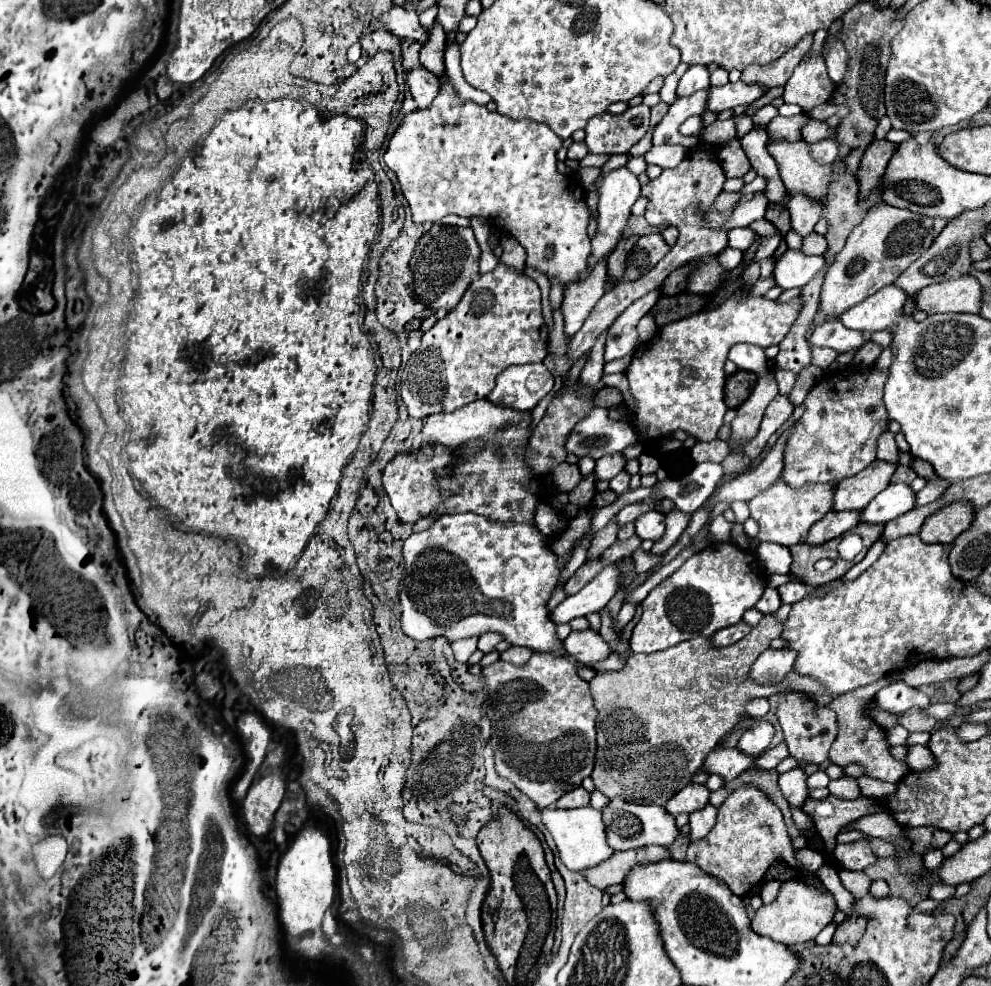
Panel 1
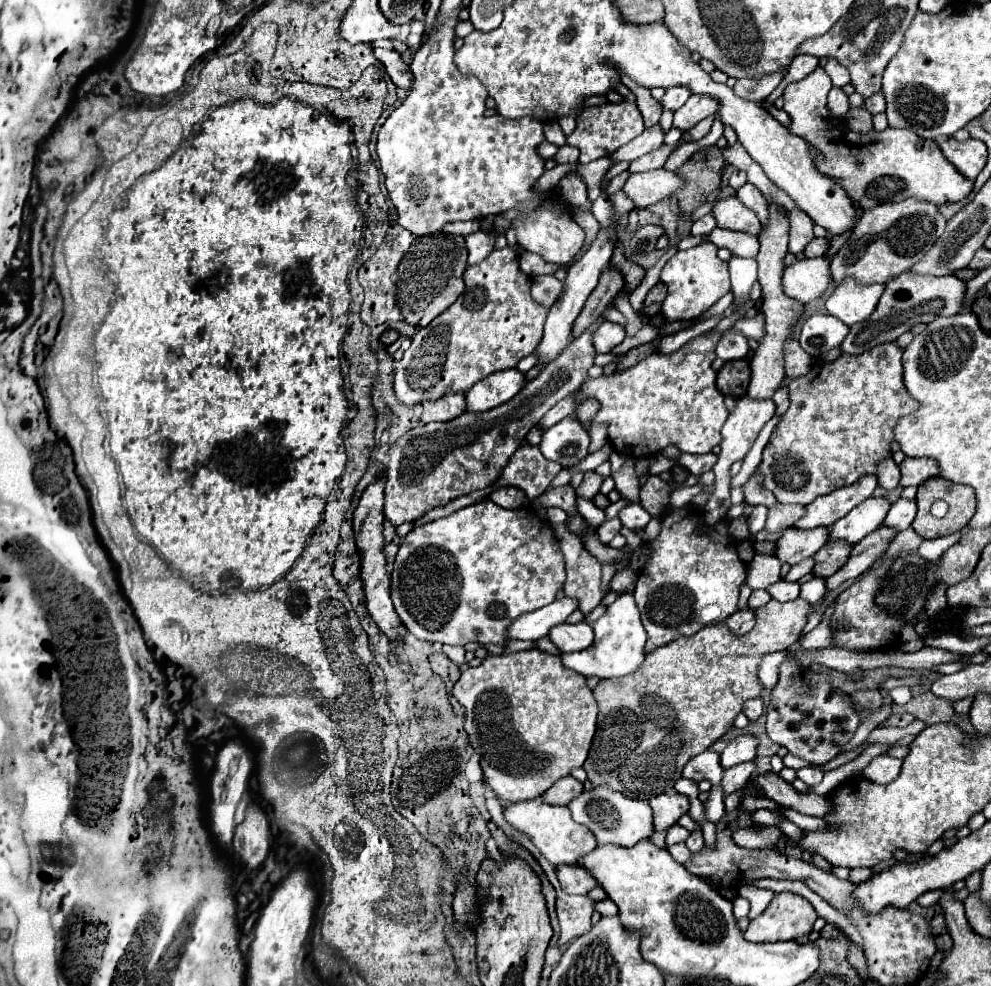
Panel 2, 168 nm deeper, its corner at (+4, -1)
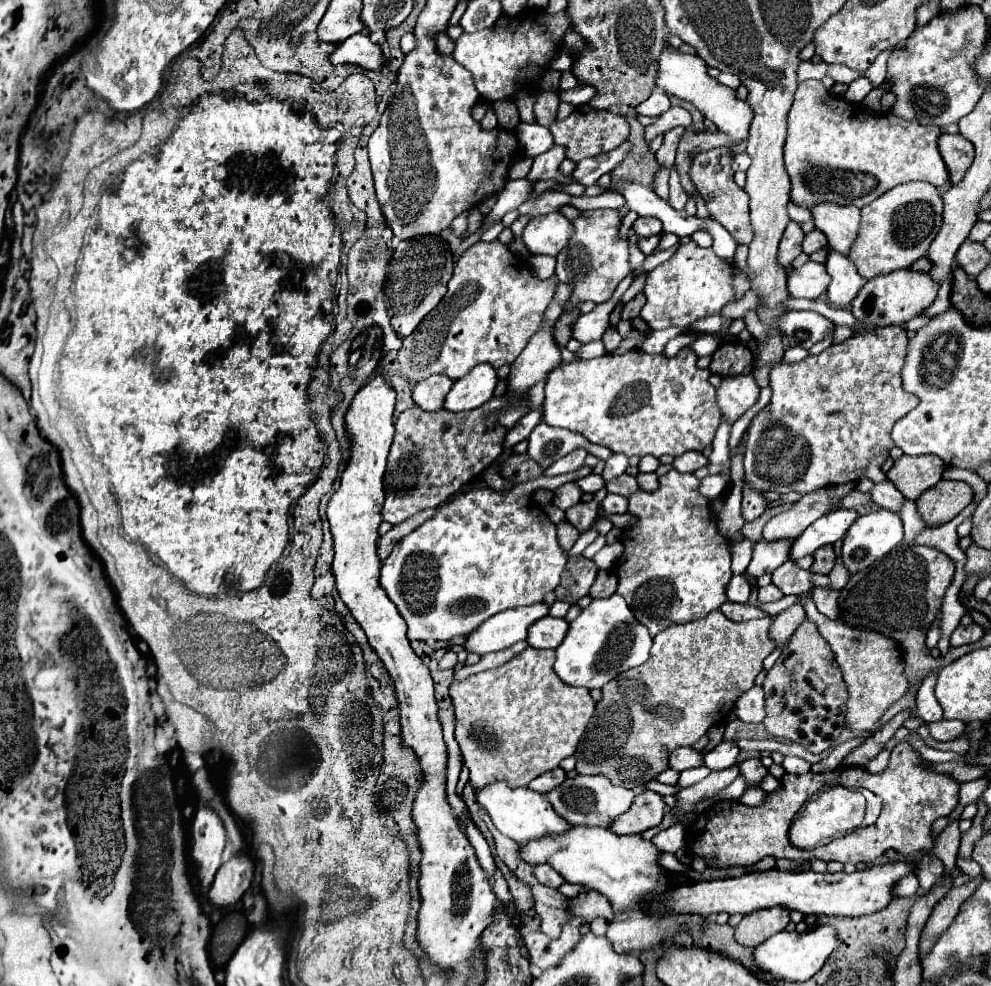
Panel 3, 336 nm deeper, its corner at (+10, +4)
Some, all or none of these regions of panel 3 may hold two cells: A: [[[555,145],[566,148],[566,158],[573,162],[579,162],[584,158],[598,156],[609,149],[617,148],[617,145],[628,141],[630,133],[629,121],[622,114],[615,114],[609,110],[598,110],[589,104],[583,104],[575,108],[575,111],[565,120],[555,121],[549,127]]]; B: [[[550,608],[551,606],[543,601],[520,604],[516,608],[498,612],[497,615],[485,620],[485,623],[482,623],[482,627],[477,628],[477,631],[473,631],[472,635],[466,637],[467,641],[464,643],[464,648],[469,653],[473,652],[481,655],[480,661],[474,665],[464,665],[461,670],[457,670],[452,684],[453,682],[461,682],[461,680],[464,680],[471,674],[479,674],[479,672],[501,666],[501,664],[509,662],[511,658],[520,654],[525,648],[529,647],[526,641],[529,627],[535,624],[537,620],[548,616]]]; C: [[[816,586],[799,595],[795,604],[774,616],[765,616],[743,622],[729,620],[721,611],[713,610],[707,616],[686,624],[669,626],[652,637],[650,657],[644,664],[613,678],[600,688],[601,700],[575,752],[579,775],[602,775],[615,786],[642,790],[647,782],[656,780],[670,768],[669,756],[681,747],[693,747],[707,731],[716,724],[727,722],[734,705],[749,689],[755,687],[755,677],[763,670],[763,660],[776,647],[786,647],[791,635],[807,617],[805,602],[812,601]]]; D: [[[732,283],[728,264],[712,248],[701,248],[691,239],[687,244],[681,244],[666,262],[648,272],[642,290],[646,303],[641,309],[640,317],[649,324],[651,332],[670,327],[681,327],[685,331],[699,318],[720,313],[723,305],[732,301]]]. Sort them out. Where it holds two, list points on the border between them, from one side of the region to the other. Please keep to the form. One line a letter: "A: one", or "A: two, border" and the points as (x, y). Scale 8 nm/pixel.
A: one
B: two, border (525, 640), (520, 639), (502, 649), (488, 651), (481, 656)
C: two, border (775, 615), (768, 631), (770, 638), (776, 646)
D: one

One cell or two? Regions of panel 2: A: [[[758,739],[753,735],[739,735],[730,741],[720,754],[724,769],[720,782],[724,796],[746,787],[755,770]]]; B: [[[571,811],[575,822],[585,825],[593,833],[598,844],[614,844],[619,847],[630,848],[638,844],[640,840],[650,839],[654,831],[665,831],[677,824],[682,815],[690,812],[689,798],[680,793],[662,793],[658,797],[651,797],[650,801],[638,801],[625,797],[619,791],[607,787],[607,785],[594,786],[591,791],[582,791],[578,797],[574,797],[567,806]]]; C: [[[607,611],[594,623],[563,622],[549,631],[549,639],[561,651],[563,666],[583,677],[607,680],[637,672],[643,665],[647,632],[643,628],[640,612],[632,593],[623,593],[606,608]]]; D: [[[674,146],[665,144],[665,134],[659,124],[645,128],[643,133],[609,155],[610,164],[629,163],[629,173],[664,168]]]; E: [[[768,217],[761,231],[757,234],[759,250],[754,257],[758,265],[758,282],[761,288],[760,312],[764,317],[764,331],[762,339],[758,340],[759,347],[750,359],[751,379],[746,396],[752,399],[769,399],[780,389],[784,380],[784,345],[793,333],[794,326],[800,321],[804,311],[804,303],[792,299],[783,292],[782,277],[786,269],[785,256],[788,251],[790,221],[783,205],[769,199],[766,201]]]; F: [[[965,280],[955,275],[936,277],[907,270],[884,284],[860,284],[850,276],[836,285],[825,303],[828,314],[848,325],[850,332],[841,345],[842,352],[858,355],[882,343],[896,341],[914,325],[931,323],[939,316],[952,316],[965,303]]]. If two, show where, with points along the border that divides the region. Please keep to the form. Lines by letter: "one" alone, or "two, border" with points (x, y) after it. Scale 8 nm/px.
A: two, border (753, 761), (740, 762), (724, 769)
B: two, border (648, 801), (652, 814), (652, 828), (654, 830)
C: two, border (591, 623), (593, 637), (590, 644), (586, 648), (563, 654)
D: two, border (664, 144), (661, 144), (655, 150), (638, 156), (629, 164)
E: one
F: two, border (884, 284), (874, 310), (867, 318), (855, 322), (849, 327)

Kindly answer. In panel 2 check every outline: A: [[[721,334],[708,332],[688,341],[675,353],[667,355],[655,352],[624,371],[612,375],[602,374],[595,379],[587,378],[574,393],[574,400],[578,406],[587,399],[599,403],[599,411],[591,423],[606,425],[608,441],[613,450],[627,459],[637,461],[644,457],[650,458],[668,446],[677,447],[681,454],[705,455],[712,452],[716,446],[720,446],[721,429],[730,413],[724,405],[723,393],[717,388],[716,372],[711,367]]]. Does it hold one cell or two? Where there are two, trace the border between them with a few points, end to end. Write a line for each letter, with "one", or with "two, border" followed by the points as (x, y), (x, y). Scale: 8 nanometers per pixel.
A: one

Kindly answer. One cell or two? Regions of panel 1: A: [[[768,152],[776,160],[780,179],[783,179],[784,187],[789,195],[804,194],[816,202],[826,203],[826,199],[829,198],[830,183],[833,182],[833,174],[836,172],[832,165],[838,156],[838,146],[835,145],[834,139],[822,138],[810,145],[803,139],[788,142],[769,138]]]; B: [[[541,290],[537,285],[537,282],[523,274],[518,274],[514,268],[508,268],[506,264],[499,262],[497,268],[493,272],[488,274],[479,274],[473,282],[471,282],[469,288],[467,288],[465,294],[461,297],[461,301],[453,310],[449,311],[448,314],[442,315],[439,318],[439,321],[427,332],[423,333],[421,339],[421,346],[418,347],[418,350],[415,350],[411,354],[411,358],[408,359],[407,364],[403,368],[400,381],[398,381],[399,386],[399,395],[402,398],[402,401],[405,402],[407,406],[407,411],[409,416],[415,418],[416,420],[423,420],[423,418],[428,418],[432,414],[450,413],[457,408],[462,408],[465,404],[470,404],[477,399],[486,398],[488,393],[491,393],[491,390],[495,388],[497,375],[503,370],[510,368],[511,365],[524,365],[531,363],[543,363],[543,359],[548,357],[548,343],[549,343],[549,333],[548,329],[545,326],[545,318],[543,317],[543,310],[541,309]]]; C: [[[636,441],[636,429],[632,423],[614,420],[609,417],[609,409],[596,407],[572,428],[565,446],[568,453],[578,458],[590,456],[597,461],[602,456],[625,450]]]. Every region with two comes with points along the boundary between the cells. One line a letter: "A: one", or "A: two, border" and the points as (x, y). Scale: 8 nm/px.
A: two, border (810, 145), (809, 154), (811, 156), (819, 163), (831, 164)
B: one
C: one

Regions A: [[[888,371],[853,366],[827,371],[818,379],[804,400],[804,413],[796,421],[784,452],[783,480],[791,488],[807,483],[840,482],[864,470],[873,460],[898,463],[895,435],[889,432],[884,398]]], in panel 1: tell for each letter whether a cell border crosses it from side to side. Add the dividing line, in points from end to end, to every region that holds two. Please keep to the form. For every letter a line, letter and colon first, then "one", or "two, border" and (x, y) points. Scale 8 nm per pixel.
A: two, border (887, 429), (876, 440), (876, 458)

